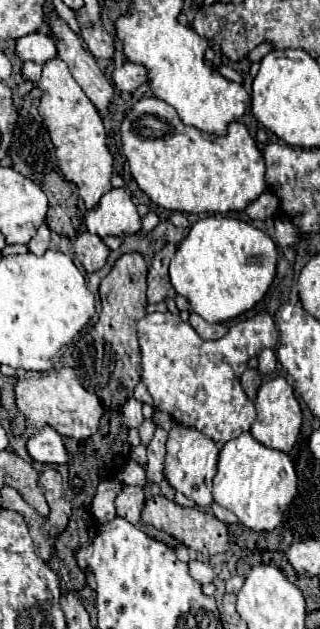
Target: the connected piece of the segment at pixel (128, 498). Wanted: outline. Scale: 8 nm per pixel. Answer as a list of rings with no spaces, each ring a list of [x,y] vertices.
[[[123,486],[121,494],[117,496],[115,500],[115,508],[117,508],[117,516],[129,520],[133,526],[137,526],[139,530],[147,532],[149,536],[169,544],[169,546],[179,546],[181,542],[177,542],[175,538],[167,536],[165,532],[159,532],[155,530],[153,526],[147,526],[143,520],[141,520],[141,510],[143,510],[143,504],[145,504],[145,494],[143,494],[143,488],[139,486]]]

